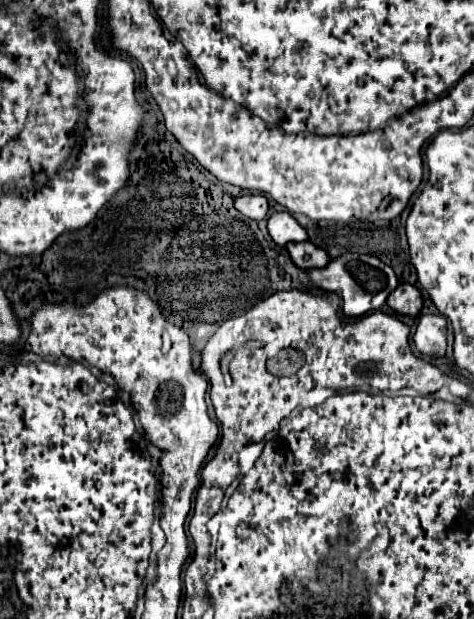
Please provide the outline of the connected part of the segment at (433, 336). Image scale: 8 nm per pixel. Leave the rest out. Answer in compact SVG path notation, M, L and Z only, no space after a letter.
M423 315L417 323L415 331L415 347L423 357L441 357L445 355L445 335L447 335L447 321L441 315Z

